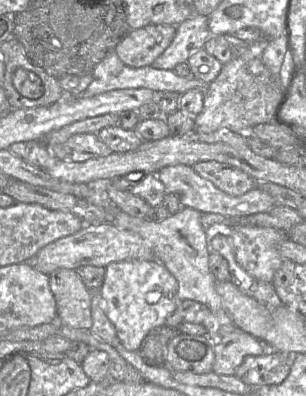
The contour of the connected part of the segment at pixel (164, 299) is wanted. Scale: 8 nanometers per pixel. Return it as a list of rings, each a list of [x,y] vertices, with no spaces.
[[[157,259],[125,260],[105,267],[105,278],[98,290],[104,300],[104,310],[116,329],[117,340],[130,351],[138,351],[145,336],[154,328],[163,326],[166,318],[180,303],[178,282],[173,274]]]

